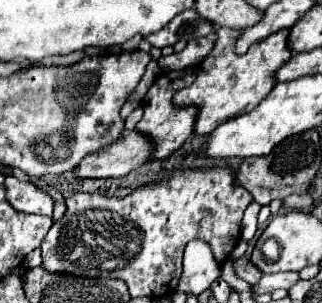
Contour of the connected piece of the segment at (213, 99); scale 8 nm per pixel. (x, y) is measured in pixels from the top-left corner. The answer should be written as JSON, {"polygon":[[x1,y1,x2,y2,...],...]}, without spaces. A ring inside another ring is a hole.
{"polygon":[[217,28,215,46,205,56,205,60,199,64,197,80,191,86,187,86,175,94,175,104,179,104,179,106,197,104,201,108,197,122,195,122,197,134,209,134,219,124,223,124,239,114,251,112,277,84,275,70,279,70,293,56,293,52,287,44,287,38,289,38,287,28,267,36,265,40,251,44,245,54,235,52,235,44,237,44,239,36,241,36,241,30]]}

